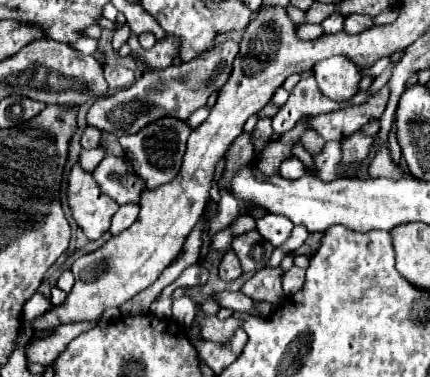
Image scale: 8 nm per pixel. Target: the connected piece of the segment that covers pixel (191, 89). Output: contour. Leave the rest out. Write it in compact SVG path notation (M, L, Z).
M222 44L214 52L200 54L194 62L182 62L180 66L168 66L164 70L146 72L130 88L118 90L112 96L98 98L86 114L86 122L98 130L124 136L124 134L136 134L146 124L162 116L174 116L186 120L194 110L206 104L212 92L220 90L226 84L236 54L238 54L238 44Z

